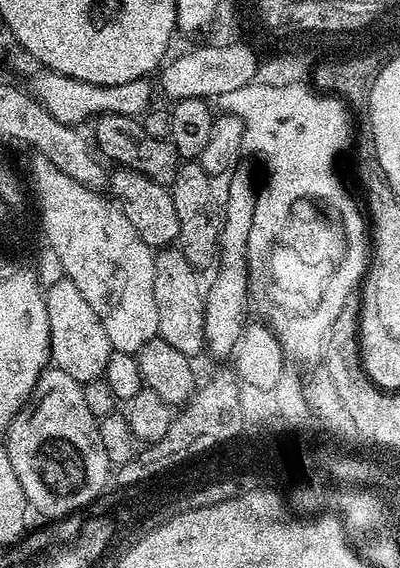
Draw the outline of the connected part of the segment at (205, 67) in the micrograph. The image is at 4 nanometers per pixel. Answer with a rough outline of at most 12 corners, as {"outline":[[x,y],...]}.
{"outline":[[253,44],[202,45],[160,69],[161,96],[221,99],[260,73]]}

